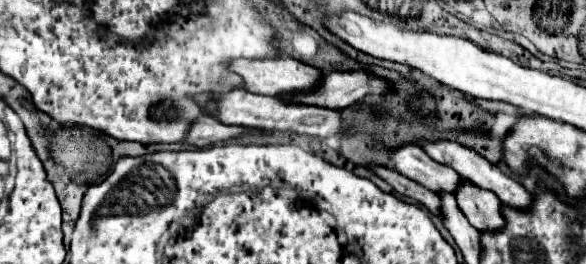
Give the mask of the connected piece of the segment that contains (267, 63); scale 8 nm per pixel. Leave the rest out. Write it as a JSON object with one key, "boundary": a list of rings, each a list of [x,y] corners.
{"boundary":[[[287,56],[261,58],[261,60],[237,58],[229,62],[229,70],[241,76],[243,88],[247,92],[263,96],[297,92],[307,86],[313,86],[313,82],[321,78],[321,72]]]}

